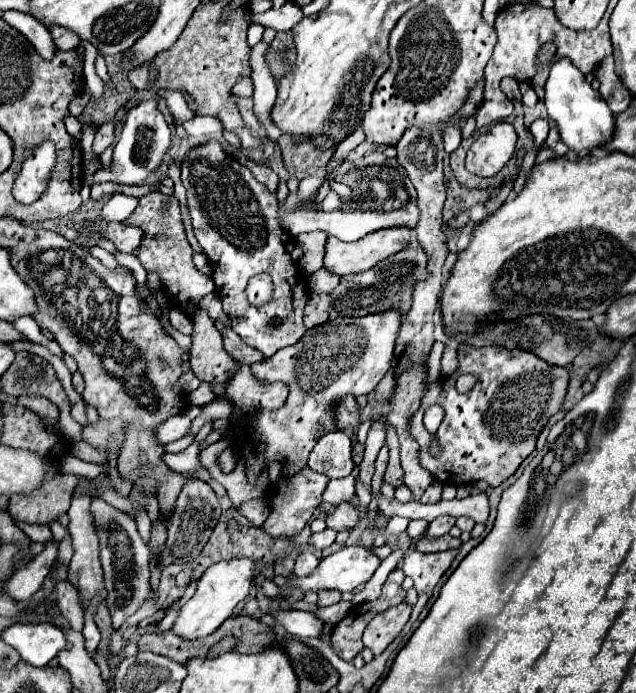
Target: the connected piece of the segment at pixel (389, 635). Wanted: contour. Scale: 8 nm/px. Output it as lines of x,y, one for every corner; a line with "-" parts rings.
402,602
396,608
388,608
380,612
380,616
374,616
368,628
364,630
362,642
378,656
386,650
386,646
400,634
404,624
408,622
412,612
412,606

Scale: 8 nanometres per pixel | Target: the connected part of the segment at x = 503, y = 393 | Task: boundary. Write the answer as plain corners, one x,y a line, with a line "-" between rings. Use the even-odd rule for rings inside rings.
468,344
458,346
458,370
450,376
438,378
428,386
418,412
410,420
410,436
420,446
420,464
442,484
468,484
486,480
488,486
502,484
524,458
534,450
538,432
554,416
564,400
568,386
568,368
552,366
532,352
506,350
500,346
474,348
-
460,374
476,376
470,392
458,394
454,390
-
430,404
440,404
446,412
438,432
432,436
424,424
422,414
-
436,438
442,446
440,456
430,456
430,440

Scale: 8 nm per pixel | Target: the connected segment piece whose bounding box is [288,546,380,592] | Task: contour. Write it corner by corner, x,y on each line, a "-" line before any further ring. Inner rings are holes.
342,546
338,552
320,560
316,570
306,578
296,578
294,574
288,578
288,586
298,586
302,592
320,588
332,588
340,592
356,590
360,584
366,584
380,560
370,554
362,546

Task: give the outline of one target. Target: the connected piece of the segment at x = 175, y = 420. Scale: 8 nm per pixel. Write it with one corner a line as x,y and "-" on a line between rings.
178,414
178,416
172,416
170,420
162,422
158,428
156,428
156,438
160,444
168,444
168,442
174,442
178,438
182,438
184,434
188,434
190,430
190,418
188,414

